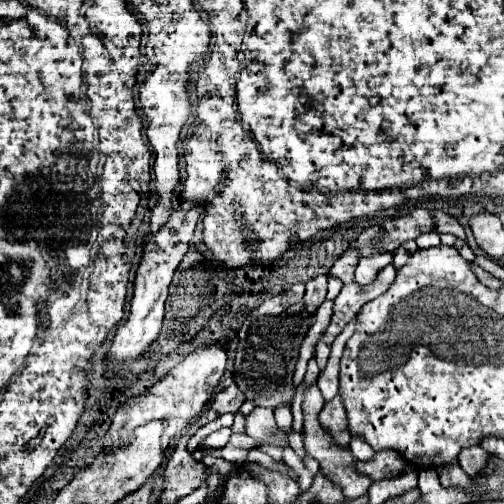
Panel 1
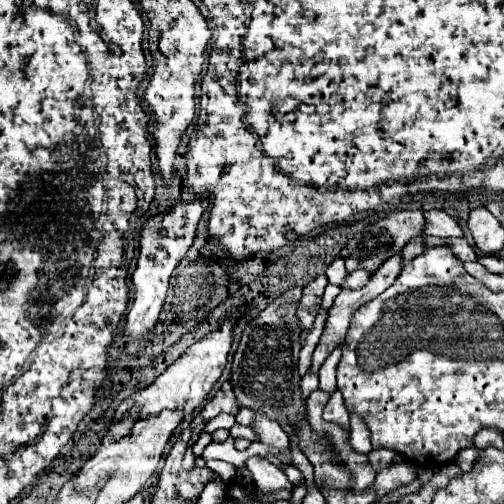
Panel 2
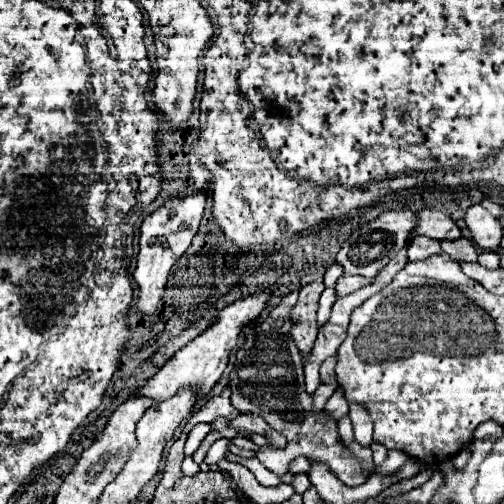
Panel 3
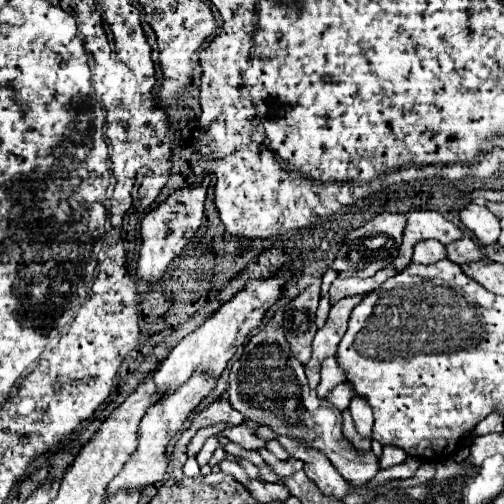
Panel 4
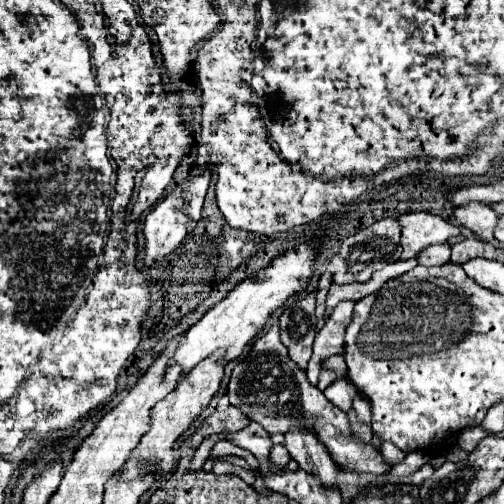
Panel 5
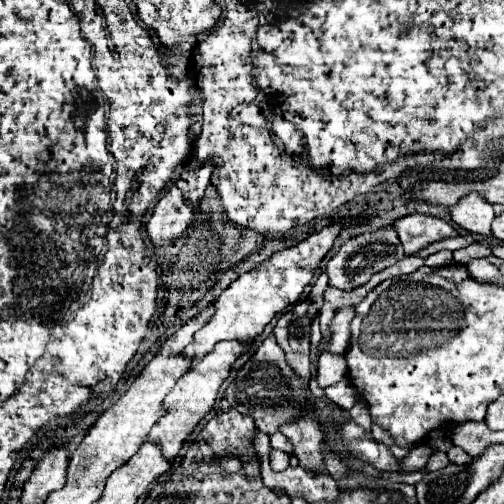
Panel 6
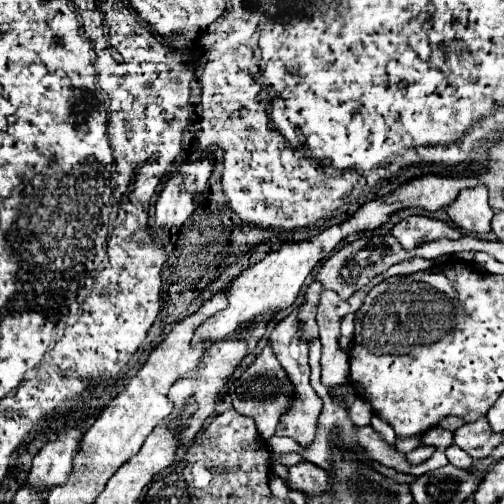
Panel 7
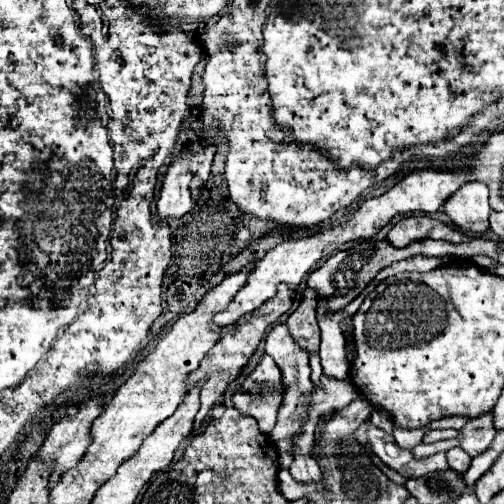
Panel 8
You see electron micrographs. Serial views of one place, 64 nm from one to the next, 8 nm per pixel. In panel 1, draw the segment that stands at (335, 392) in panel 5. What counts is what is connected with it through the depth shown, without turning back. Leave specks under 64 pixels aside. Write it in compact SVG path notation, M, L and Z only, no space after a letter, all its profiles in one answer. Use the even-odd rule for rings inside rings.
M336 396L334 400L330 400L328 404L324 404L322 412L320 412L320 424L326 432L330 432L332 440L342 448L348 450L348 444L352 440L350 432L348 432L348 422L346 422L346 410L344 404L340 400L340 396Z

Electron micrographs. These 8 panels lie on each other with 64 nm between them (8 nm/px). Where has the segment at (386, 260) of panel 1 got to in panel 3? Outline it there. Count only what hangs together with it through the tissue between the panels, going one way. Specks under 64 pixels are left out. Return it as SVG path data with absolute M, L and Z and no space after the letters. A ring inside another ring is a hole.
M342 276L336 284L336 292L338 292L338 296L346 296L346 294L352 294L352 292L364 288L370 282L372 280L368 280L364 276Z

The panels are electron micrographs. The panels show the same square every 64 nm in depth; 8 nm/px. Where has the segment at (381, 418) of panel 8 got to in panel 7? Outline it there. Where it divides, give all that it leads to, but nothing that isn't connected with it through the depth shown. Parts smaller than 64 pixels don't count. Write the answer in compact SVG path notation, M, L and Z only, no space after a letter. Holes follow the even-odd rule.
M374 416L372 418L372 428L388 442L388 444L394 444L396 442L396 434L394 434L394 430L384 422L384 420L380 420L378 416Z

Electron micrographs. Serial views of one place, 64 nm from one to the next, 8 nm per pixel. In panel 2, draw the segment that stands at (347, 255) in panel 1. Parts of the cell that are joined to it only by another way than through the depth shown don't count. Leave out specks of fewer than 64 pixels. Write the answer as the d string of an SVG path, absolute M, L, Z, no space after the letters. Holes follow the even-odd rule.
M336 258L328 270L326 270L326 276L328 276L328 282L330 284L336 284L336 286L344 286L346 278L348 278L348 272L344 264L344 258Z

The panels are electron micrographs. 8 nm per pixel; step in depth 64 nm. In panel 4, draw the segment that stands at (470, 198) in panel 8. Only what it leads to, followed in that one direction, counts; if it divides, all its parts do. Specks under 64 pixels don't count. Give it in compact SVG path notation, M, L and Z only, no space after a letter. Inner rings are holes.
M468 204L462 212L460 212L460 220L462 224L474 232L474 236L480 240L482 246L490 246L496 244L498 236L500 236L500 220L482 204Z

